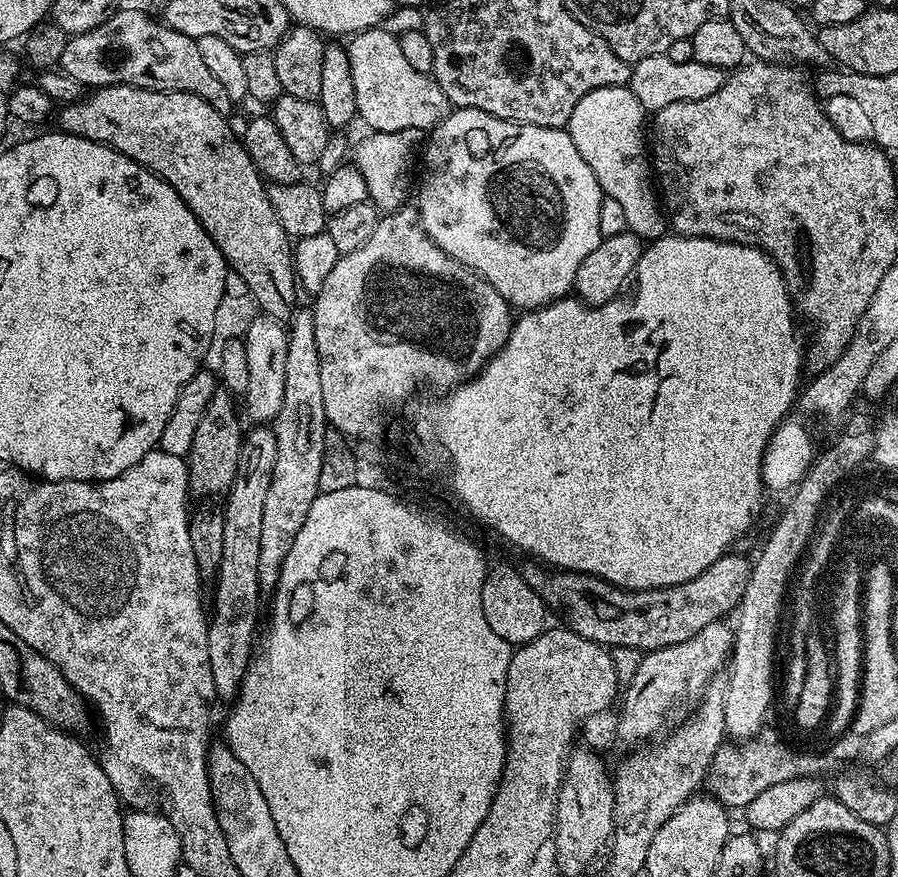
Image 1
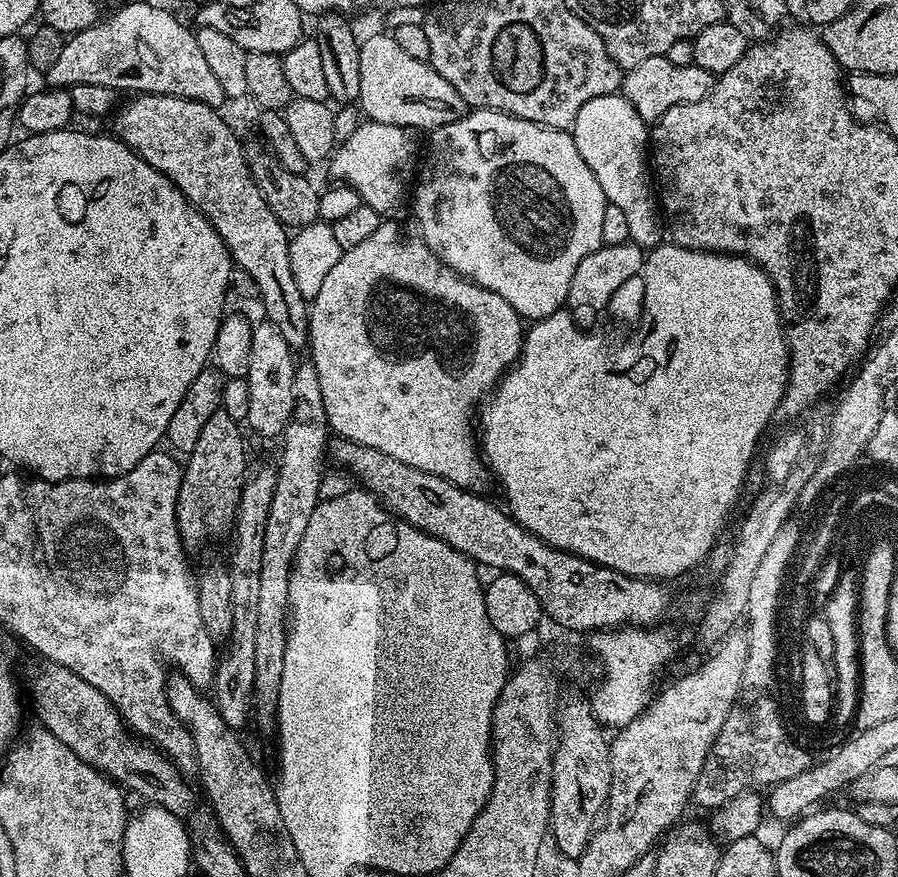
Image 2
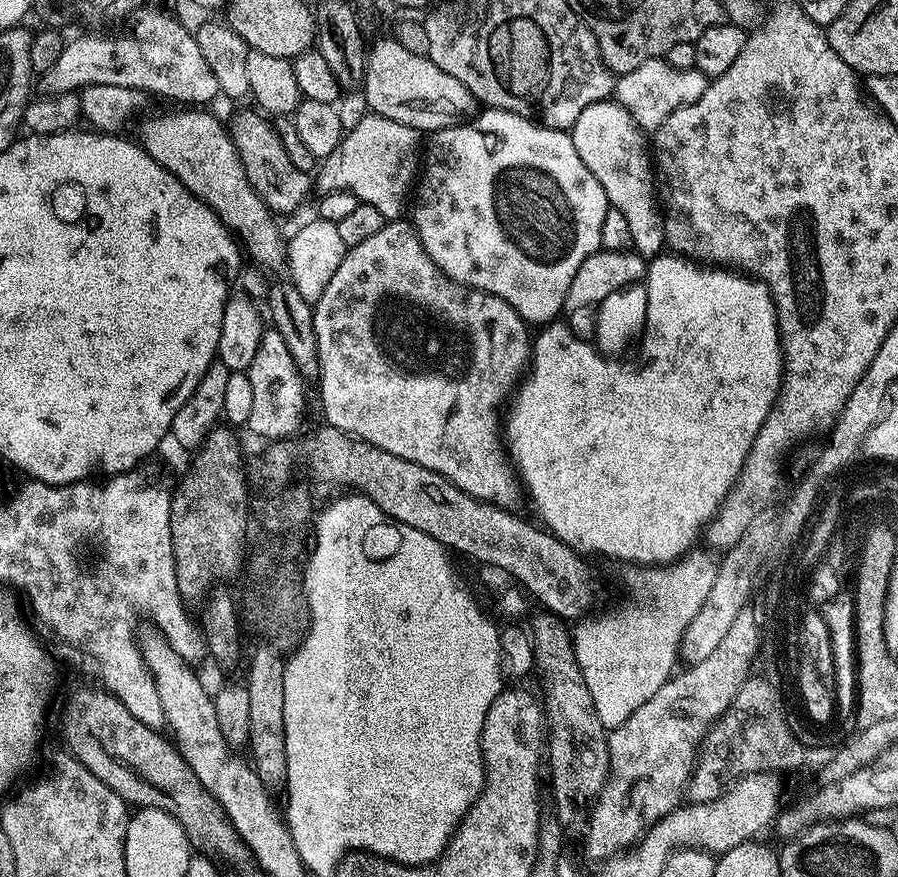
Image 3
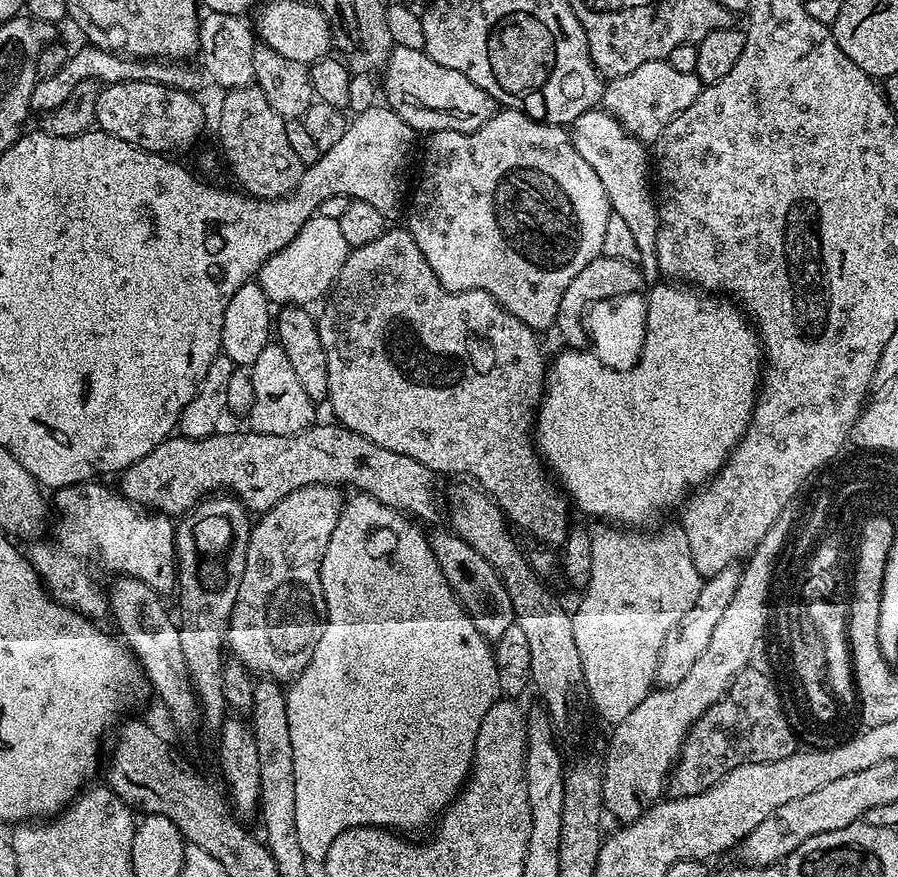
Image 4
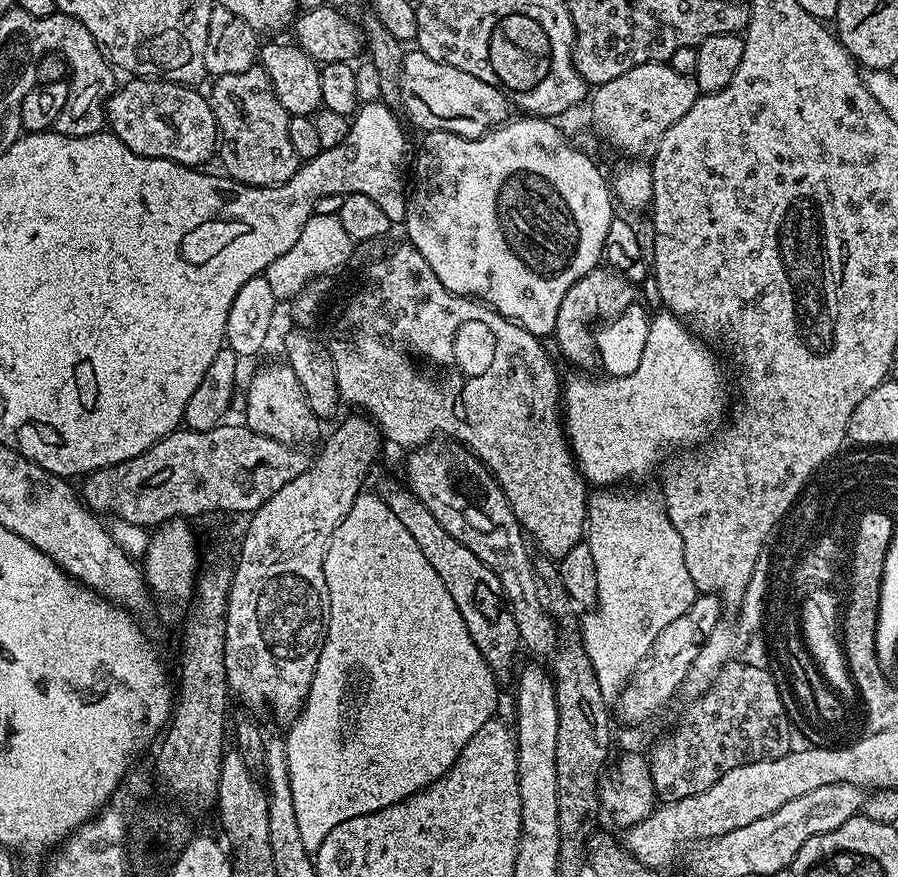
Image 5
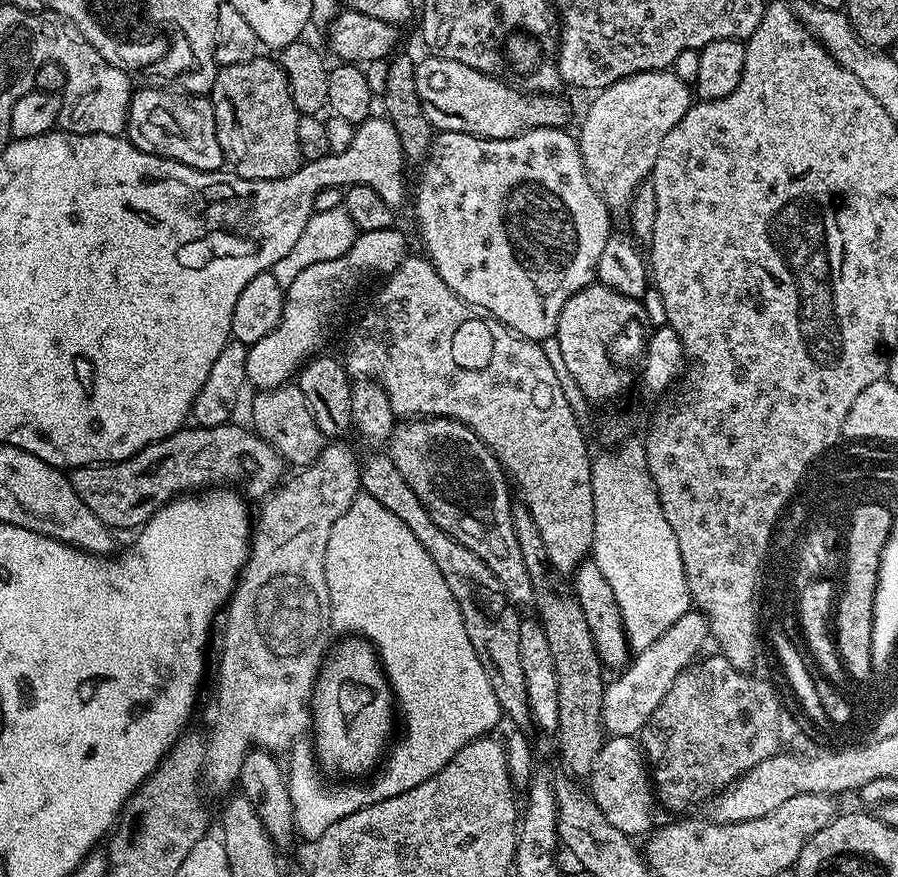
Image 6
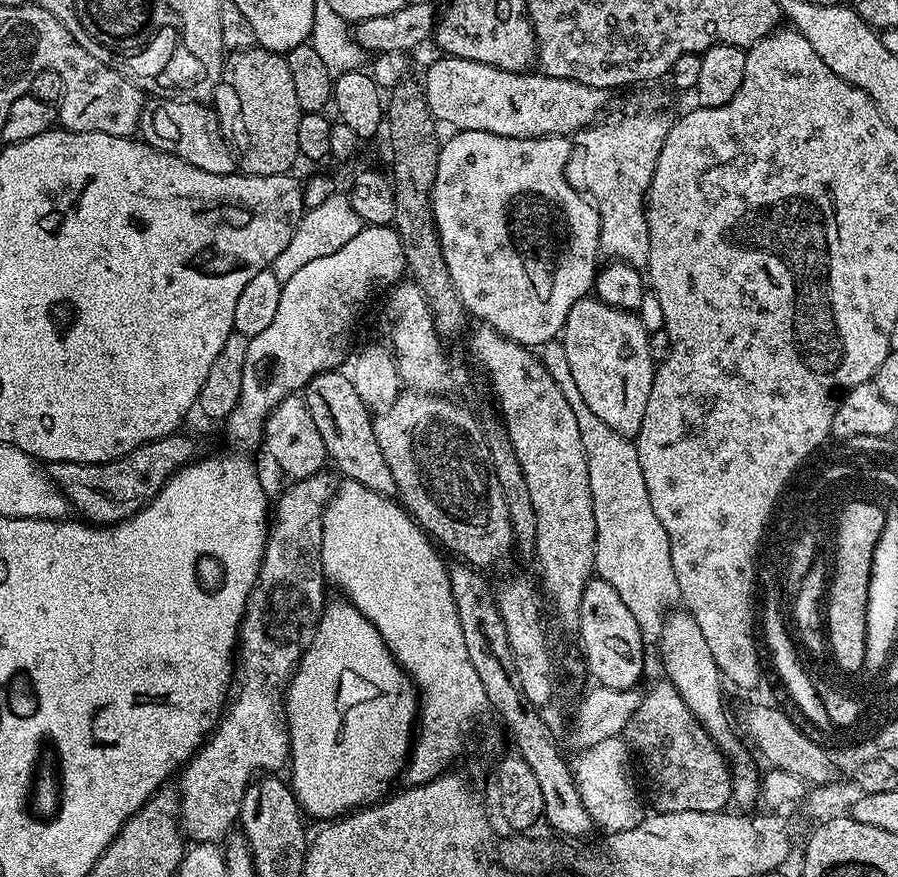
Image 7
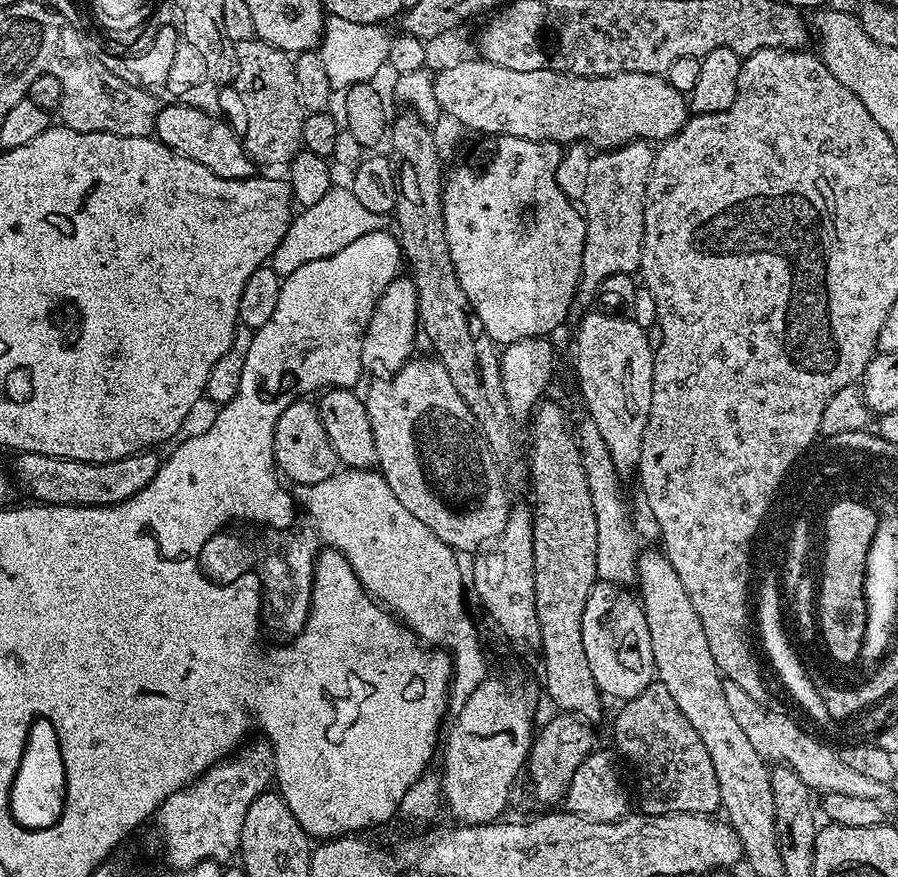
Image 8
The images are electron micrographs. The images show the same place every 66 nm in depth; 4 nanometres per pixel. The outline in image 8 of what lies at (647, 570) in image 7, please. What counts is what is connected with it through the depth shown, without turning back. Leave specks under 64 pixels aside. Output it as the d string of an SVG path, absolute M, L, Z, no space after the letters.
M581 419L580 425L575 425L574 435L580 445L580 455L584 458L584 469L590 486L590 498L594 502L594 518L598 522L598 550L596 551L596 574L601 580L621 586L628 586L636 580L636 557L638 548L628 544L628 516L624 513L624 500L620 497L620 480L616 464L606 450L606 442L602 442L602 434L598 434L598 426L592 420Z

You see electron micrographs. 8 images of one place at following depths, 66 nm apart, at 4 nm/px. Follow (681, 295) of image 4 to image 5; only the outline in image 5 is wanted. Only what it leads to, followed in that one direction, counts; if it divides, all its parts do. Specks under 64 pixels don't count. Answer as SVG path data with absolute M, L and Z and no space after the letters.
M660 310L657 316L655 314L650 319L642 362L634 373L626 374L625 377L604 378L596 388L596 396L588 396L588 380L584 377L587 375L572 374L576 376L569 380L567 377L562 388L564 431L585 478L604 476L608 483L605 485L614 486L619 478L648 476L656 467L657 471L662 464L660 451L663 448L688 450L711 441L721 427L726 412L723 412L724 376L720 373L720 364L715 354L707 347L711 348L673 312Z

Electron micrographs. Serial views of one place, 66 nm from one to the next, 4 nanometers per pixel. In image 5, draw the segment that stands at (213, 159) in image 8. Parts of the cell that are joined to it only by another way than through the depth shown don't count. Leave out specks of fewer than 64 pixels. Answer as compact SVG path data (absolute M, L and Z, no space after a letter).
M132 78L129 84L121 83L108 100L106 124L109 129L134 154L142 154L150 158L162 158L170 162L185 164L187 168L200 168L211 156L218 152L218 129L216 115L209 97L204 96L195 87L187 84L175 84L159 78Z

